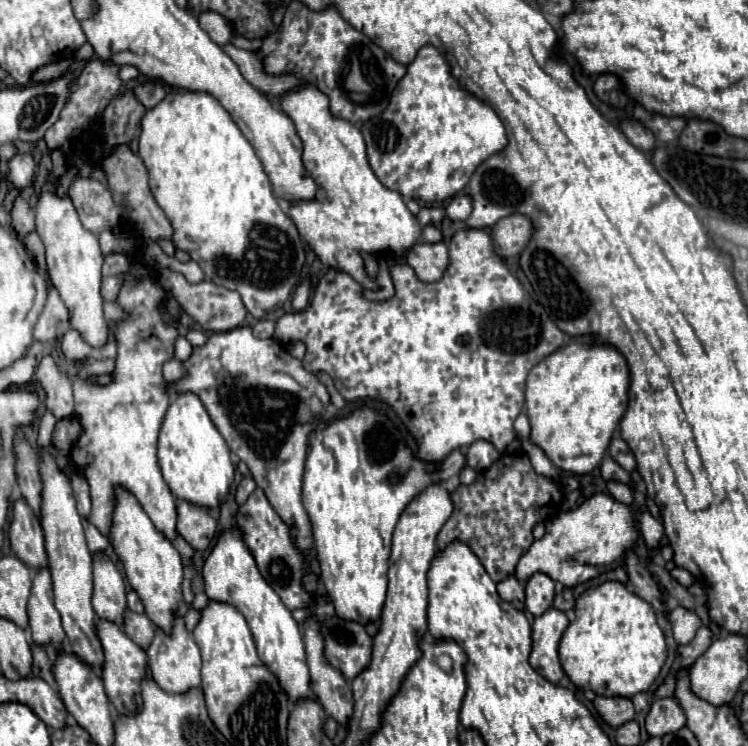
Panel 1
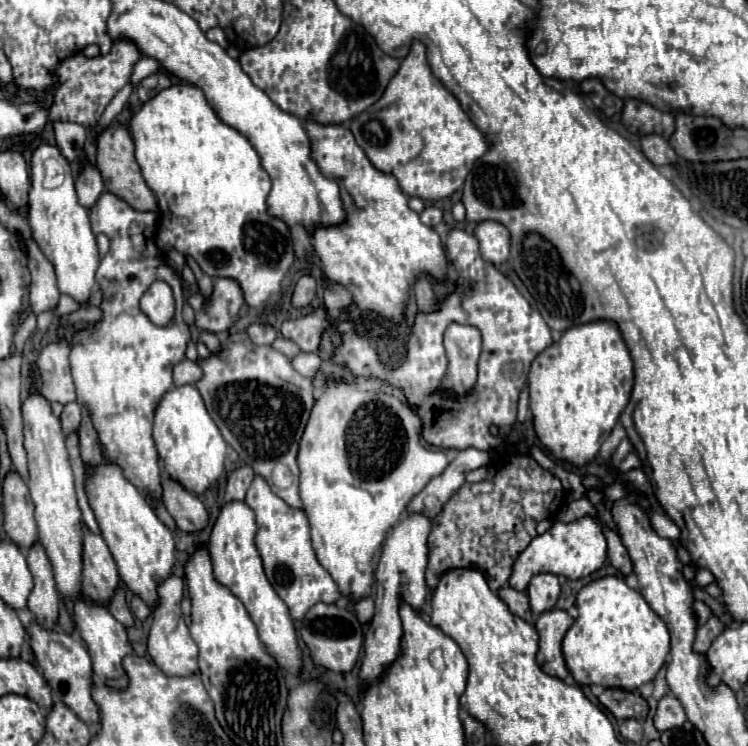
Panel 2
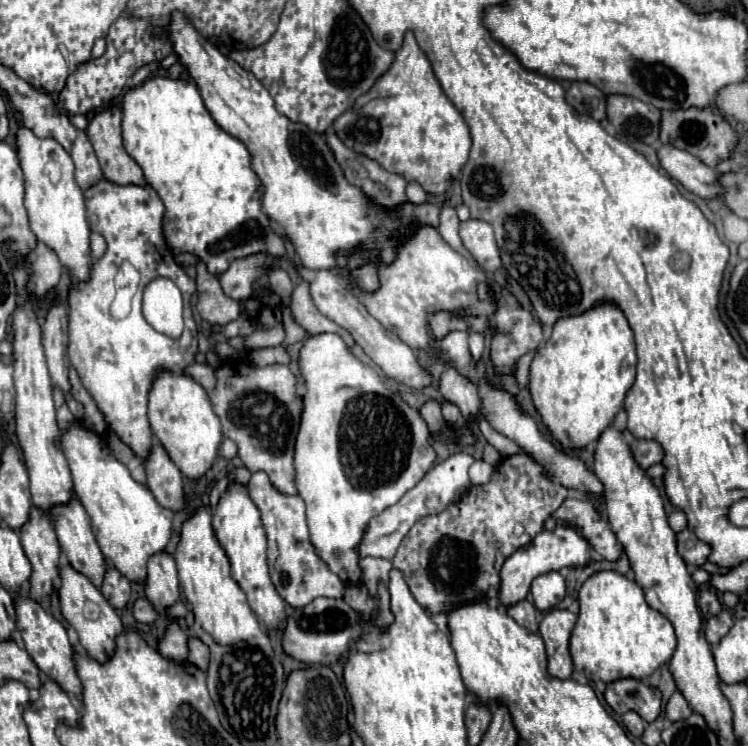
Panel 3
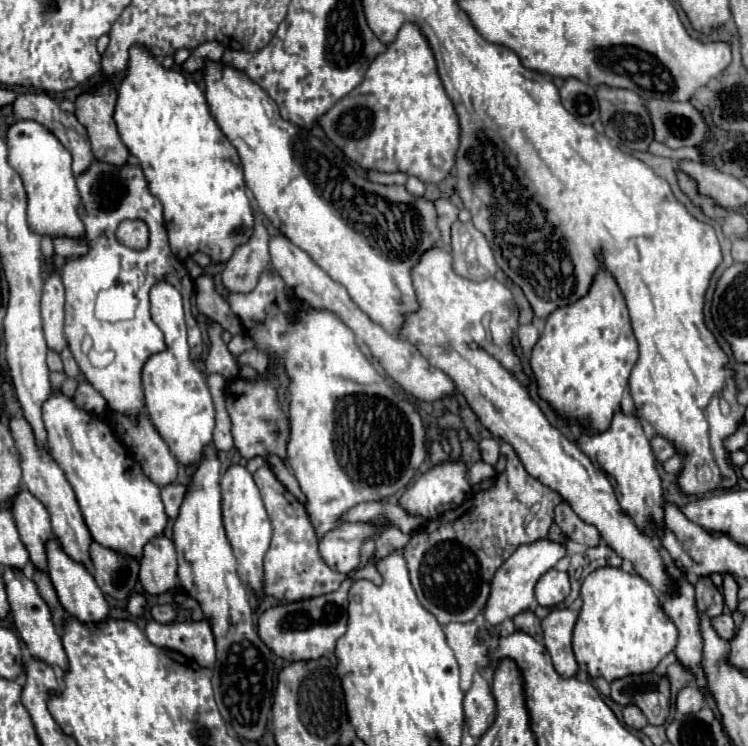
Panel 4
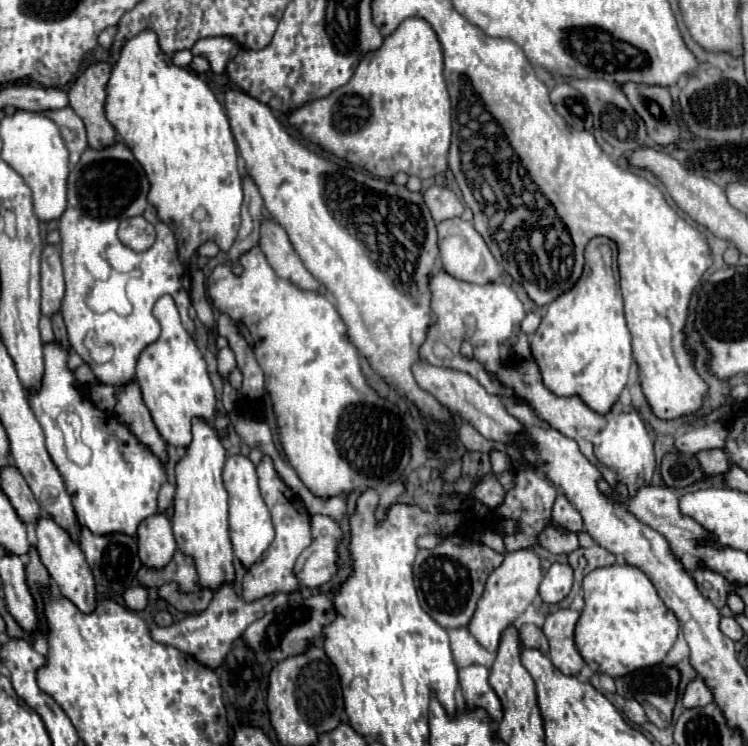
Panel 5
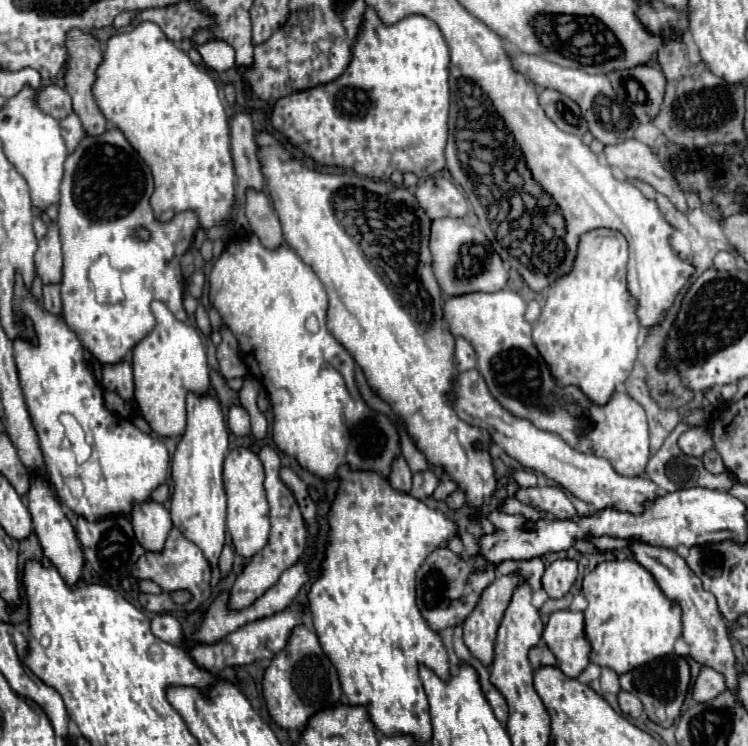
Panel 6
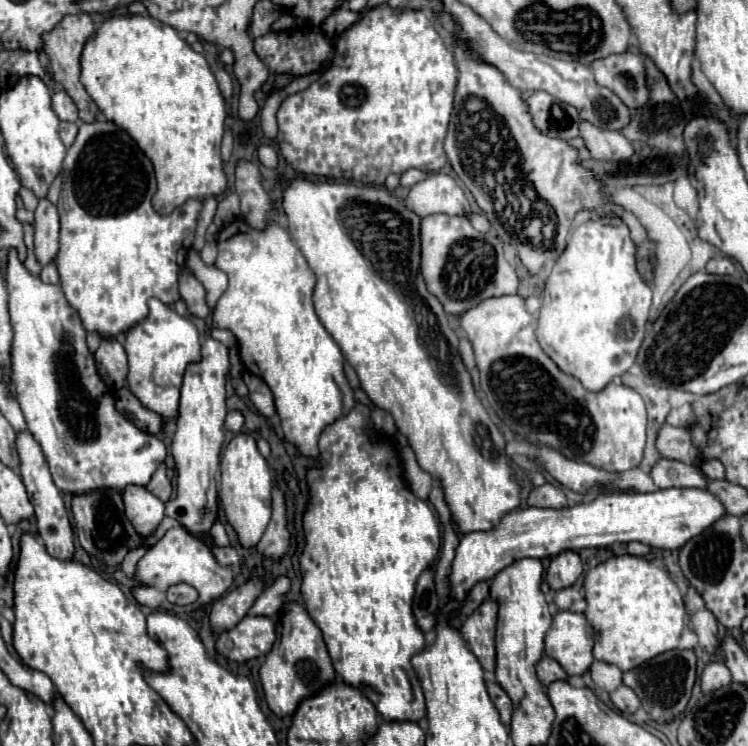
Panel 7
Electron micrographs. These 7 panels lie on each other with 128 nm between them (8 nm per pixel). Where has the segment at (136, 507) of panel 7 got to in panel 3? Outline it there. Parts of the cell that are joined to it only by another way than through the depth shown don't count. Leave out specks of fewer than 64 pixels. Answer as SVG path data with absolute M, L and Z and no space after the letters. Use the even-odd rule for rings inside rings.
M166 550L150 556L144 592L158 612L164 612L166 606L172 606L179 599L177 567L172 554Z

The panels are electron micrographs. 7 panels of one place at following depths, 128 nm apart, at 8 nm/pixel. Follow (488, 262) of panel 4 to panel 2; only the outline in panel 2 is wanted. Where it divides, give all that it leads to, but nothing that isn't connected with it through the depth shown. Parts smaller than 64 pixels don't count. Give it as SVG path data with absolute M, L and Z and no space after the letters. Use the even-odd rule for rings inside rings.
M492 220L478 222L472 232L480 244L480 254L486 262L500 266L508 260L510 248L508 248L508 230L502 224L496 224Z

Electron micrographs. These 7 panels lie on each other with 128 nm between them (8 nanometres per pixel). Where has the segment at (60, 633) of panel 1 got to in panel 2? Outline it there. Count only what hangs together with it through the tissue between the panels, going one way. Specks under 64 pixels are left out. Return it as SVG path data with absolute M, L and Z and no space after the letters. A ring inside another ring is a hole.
M40 542L32 544L28 550L28 568L34 576L34 588L28 598L28 608L42 628L54 628L58 618L58 592L54 582L52 564Z

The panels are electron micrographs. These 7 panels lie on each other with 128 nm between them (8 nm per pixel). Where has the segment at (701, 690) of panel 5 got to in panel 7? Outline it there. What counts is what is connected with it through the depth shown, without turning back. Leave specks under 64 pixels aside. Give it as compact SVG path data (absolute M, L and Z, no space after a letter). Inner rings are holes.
M710 662L704 668L704 674L700 678L702 682L702 692L712 692L712 688L722 688L724 684L732 682L732 674L726 664L722 662Z

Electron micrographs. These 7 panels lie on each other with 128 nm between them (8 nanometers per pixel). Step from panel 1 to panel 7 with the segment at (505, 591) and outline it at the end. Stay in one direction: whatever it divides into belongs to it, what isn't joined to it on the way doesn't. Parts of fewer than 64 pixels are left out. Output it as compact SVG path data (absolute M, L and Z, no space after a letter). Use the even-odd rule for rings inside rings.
M544 656L540 660L536 670L538 670L538 678L540 678L540 682L544 686L548 686L548 684L552 684L556 680L568 680L568 674L562 670L562 666L554 658L548 658L548 656Z

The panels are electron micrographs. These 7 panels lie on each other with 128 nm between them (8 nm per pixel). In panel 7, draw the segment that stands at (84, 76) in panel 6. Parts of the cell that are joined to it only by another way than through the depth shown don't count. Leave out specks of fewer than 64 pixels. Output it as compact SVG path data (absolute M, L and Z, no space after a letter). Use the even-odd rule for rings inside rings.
M82 12L82 14L66 14L50 32L42 34L42 40L44 40L42 52L48 58L48 68L52 72L52 78L56 82L60 82L64 86L64 90L70 94L70 98L78 106L80 118L84 122L94 122L94 116L96 116L96 104L88 96L86 88L80 84L80 52L84 48L84 40L88 40L90 34L94 34L94 24L92 24L92 18L86 12Z

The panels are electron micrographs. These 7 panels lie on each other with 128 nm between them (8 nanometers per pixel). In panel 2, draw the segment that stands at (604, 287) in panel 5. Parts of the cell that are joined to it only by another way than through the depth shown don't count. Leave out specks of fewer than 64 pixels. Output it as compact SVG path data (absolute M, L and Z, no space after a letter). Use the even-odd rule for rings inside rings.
M592 320L564 330L558 342L554 342L536 356L528 374L530 410L534 416L534 430L540 442L560 460L568 460L572 464L590 462L598 454L602 438L610 434L610 430L620 418L620 412L626 408L632 384L634 384L632 356L616 322Z

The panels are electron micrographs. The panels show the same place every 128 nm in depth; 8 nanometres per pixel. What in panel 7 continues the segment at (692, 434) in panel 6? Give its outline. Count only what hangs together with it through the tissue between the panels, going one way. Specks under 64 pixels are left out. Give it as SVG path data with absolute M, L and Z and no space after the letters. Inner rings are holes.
M662 424L656 434L656 450L660 452L660 458L666 460L678 460L684 464L700 462L700 452L694 448L686 428Z

